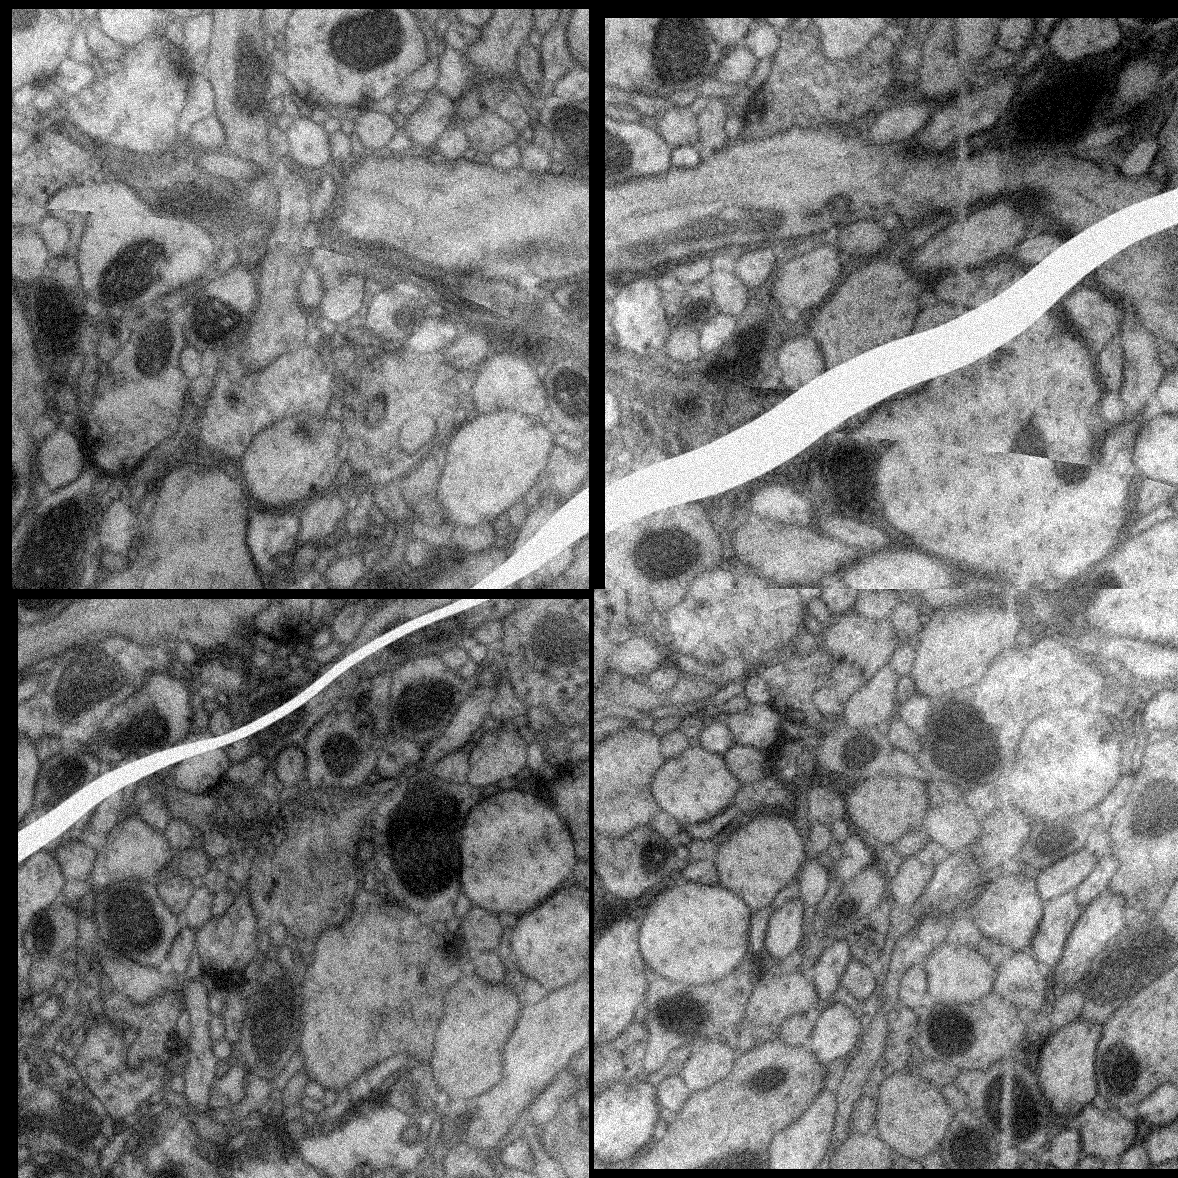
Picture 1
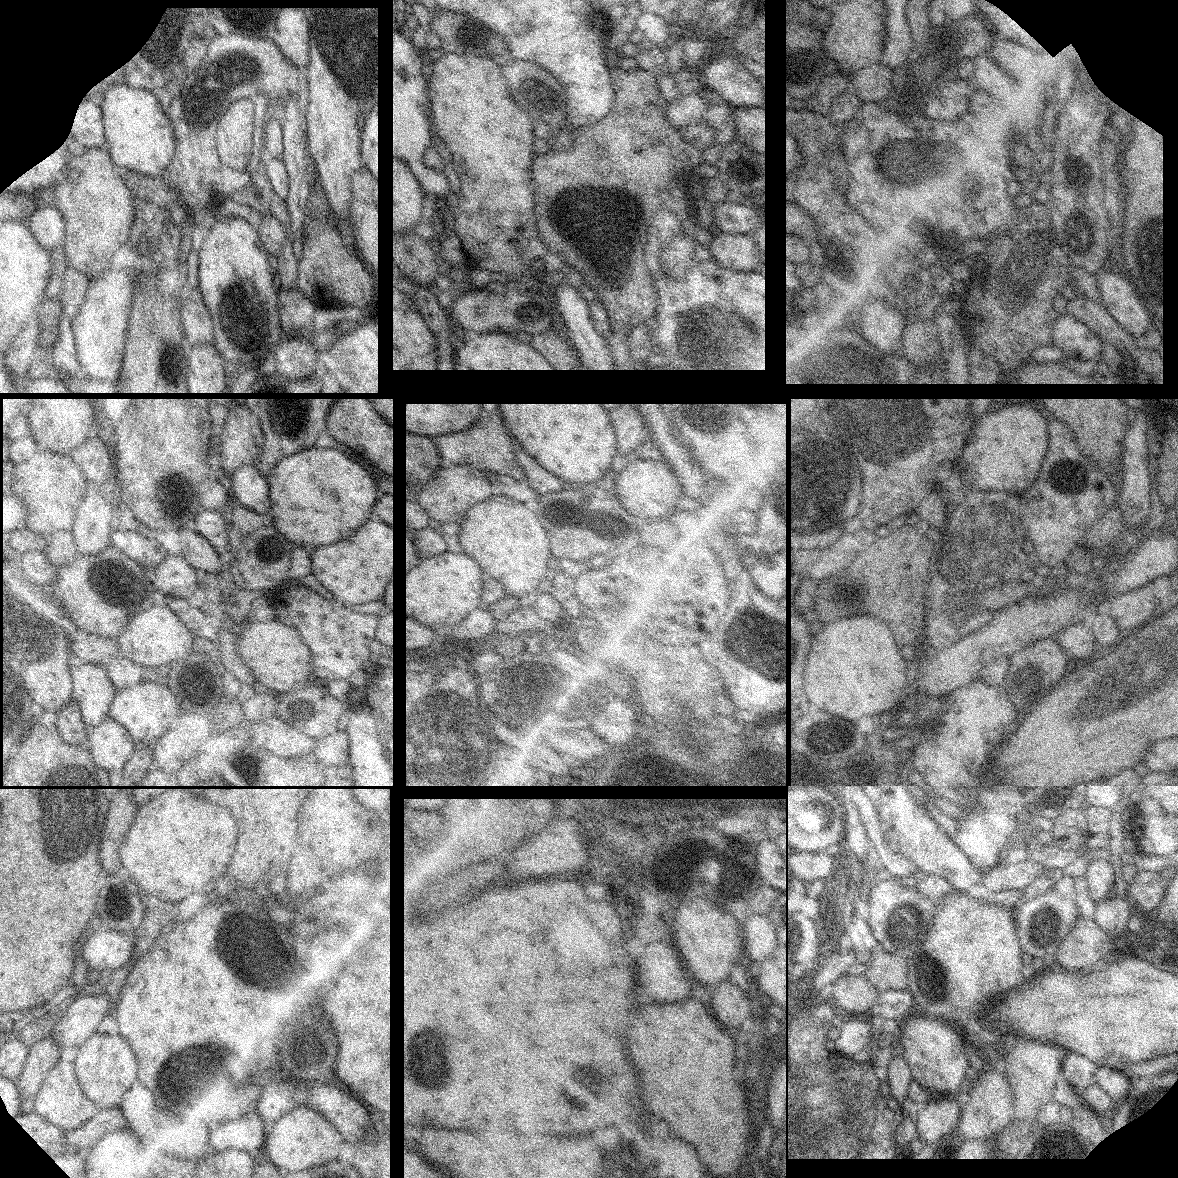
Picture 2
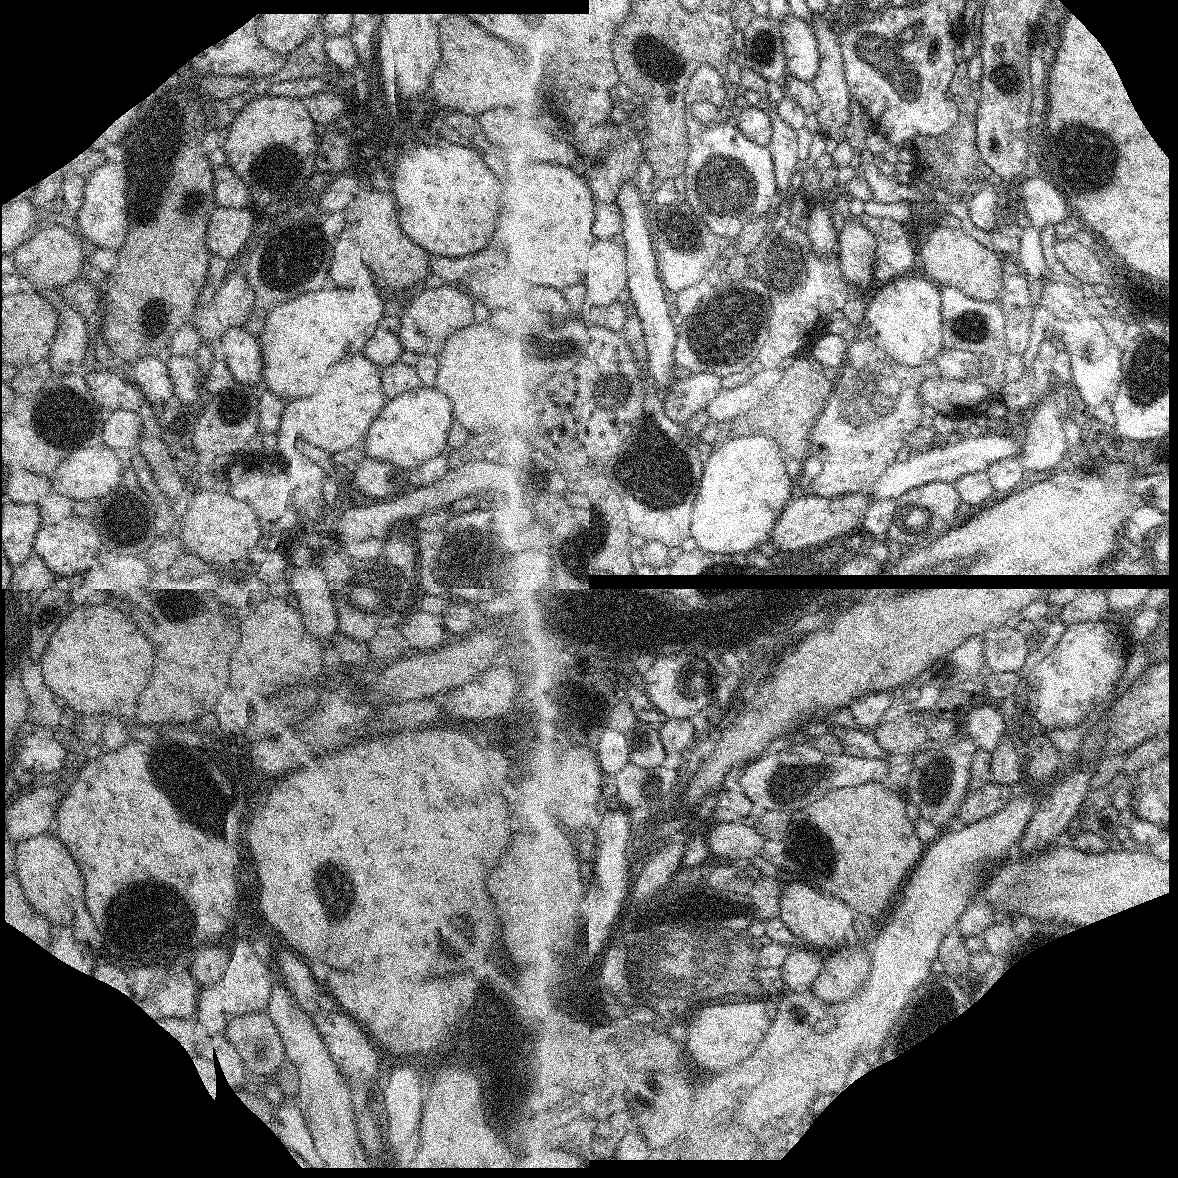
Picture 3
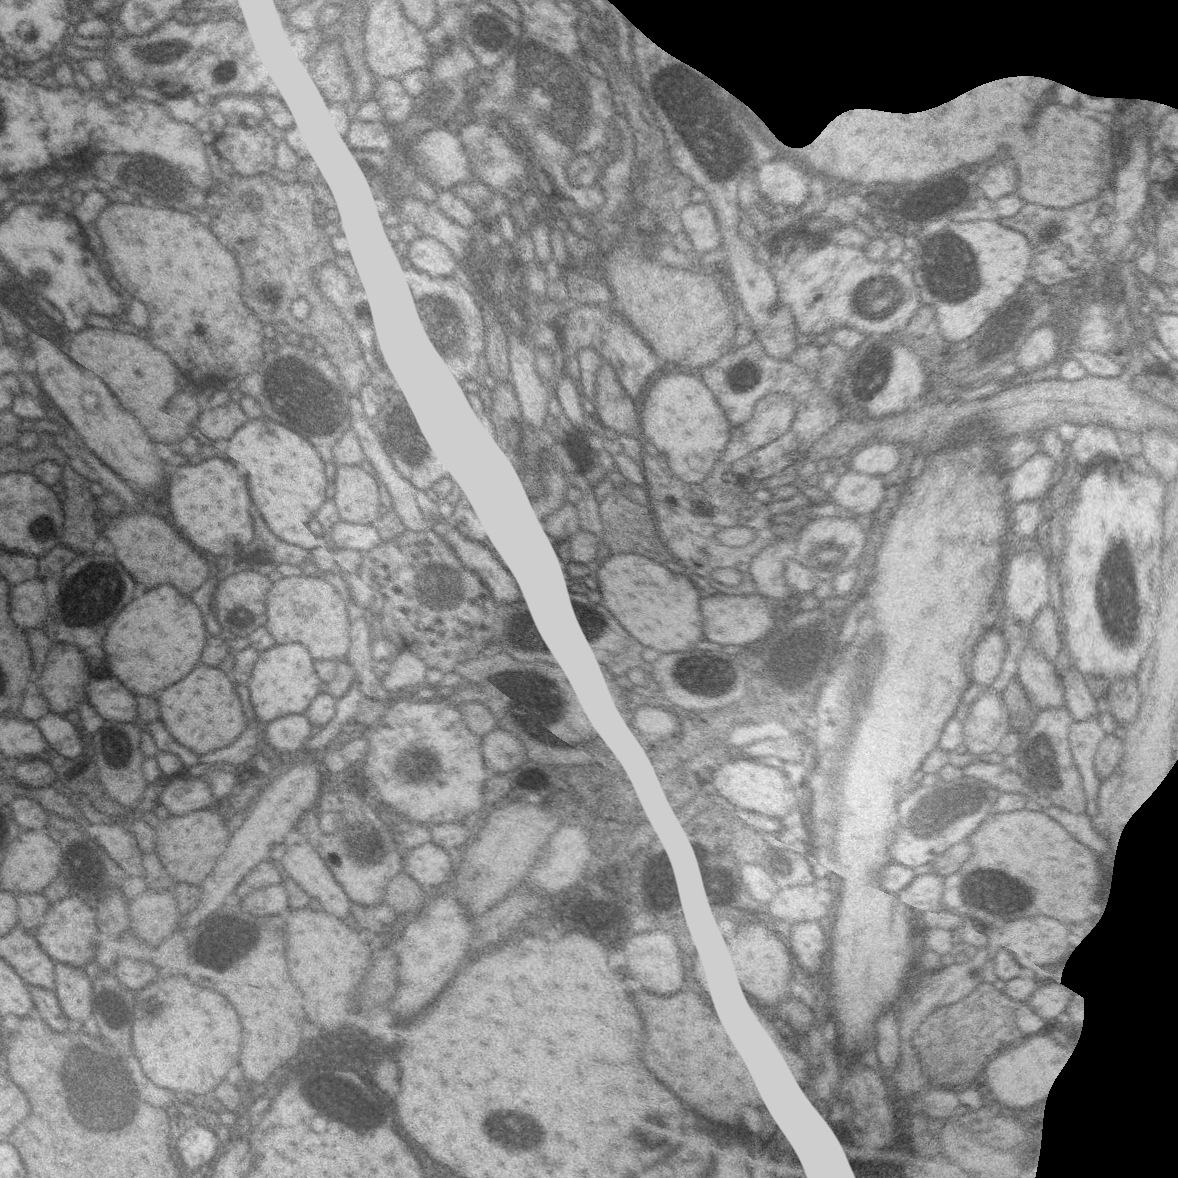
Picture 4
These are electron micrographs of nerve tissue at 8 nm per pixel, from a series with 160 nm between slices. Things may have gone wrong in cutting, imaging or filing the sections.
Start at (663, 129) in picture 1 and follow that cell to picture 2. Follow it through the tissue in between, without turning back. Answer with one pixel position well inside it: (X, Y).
(855, 994)

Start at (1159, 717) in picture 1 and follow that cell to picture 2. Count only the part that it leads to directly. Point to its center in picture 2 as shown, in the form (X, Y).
(103, 951)

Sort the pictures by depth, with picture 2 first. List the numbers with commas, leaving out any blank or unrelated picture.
2, 3, 4, 1

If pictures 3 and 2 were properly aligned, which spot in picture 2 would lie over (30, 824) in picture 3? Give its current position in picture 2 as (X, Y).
(100, 1010)

